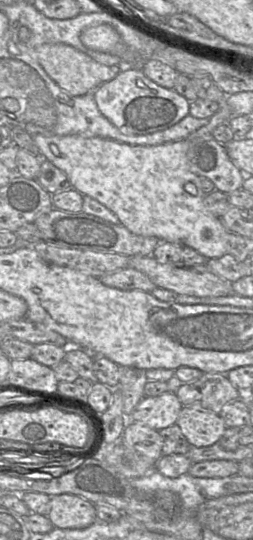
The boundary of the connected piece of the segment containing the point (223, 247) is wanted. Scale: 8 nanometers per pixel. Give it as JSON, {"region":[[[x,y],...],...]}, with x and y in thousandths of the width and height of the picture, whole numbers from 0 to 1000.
{"region":[[[874,191],[866,204],[826,219],[826,226],[759,244],[727,259],[621,270],[530,270],[439,257],[324,252],[126,250],[162,281],[162,294],[186,294],[257,320],[289,350],[328,363],[352,363],[443,391],[478,415],[518,431],[565,439],[617,439],[640,448],[672,448],[751,457],[806,478],[850,480],[897,469],[897,430],[870,404],[838,398],[806,378],[810,357],[791,328],[743,307],[747,265],[787,254],[838,250],[842,241],[889,230],[917,217],[909,198]]]}

